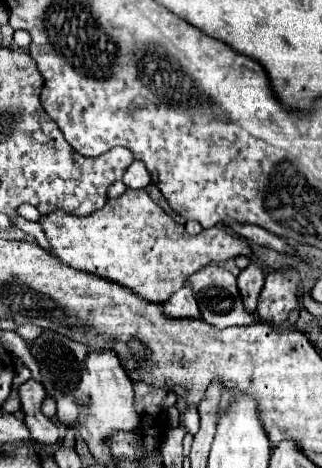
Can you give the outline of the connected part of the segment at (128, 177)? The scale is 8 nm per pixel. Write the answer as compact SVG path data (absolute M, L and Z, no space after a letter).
M133 161L123 175L123 183L131 189L145 189L151 183L151 175L141 161Z

